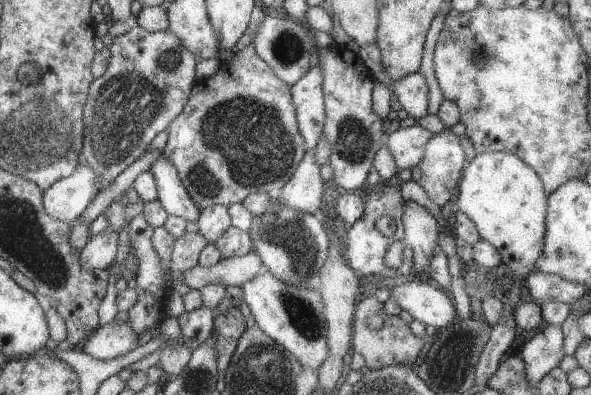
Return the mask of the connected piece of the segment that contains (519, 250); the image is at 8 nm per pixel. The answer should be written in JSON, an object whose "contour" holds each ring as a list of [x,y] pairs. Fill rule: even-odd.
{"contour":[[[506,152],[475,153],[462,171],[454,199],[458,210],[465,213],[474,223],[481,239],[488,241],[498,251],[501,263],[508,267],[513,286],[521,286],[524,278],[535,269],[534,263],[544,247],[547,193],[540,177],[532,167],[520,161],[515,155]]]}

